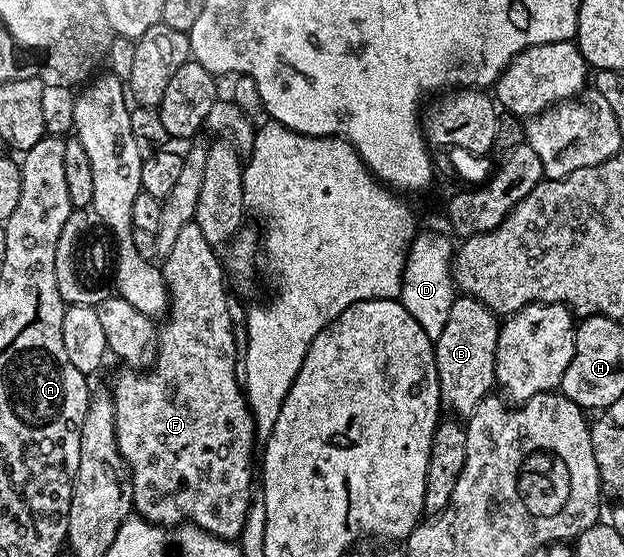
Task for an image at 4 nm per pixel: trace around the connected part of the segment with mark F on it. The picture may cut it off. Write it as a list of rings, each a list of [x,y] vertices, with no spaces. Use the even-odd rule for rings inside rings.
[[[196,223],[182,226],[178,238],[170,250],[170,254],[163,261],[164,287],[168,289],[168,310],[166,319],[159,325],[156,337],[156,360],[147,370],[124,370],[121,376],[110,385],[112,401],[114,402],[114,422],[116,423],[116,445],[122,458],[128,464],[128,471],[132,482],[132,507],[135,515],[151,524],[175,526],[182,523],[193,524],[216,536],[219,540],[235,541],[239,537],[242,526],[246,522],[248,506],[254,499],[252,493],[252,451],[257,451],[258,437],[256,423],[252,411],[248,408],[248,397],[244,395],[241,377],[238,375],[238,332],[232,329],[232,312],[228,309],[228,292],[224,289],[226,268],[216,257],[217,249],[202,235]]]

